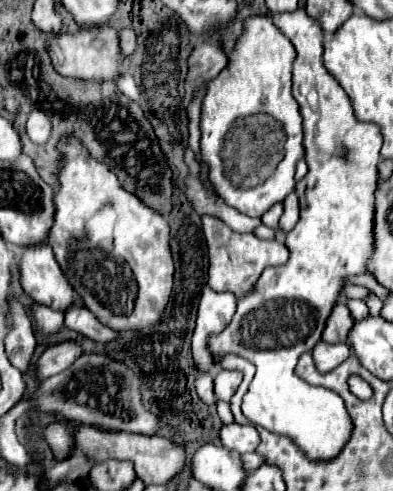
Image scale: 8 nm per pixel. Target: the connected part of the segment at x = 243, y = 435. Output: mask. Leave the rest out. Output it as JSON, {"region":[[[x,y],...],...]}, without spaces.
{"region":[[[227,424],[221,428],[221,444],[229,450],[239,454],[253,452],[259,444],[259,436],[255,426],[241,426],[241,424]]]}

